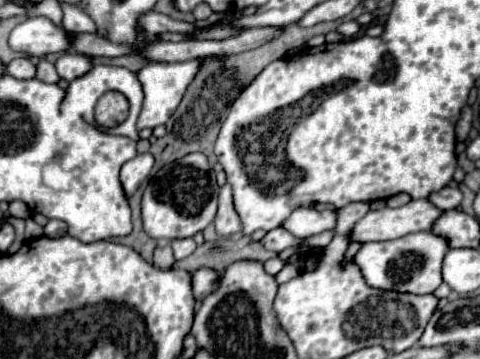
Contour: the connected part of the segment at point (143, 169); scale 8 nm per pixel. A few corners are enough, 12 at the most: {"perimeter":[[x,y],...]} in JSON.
{"perimeter":[[150,152],[122,166],[120,180],[132,196],[154,166]]}

